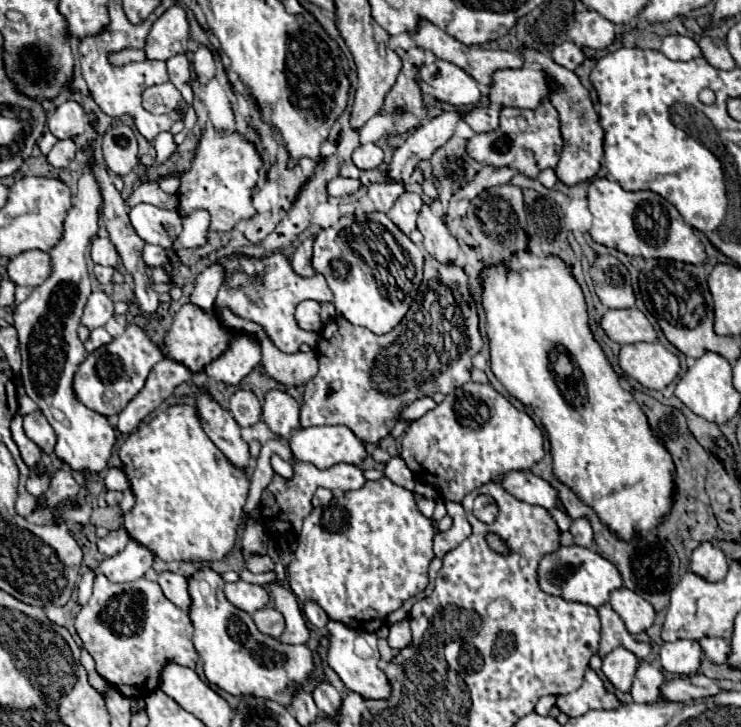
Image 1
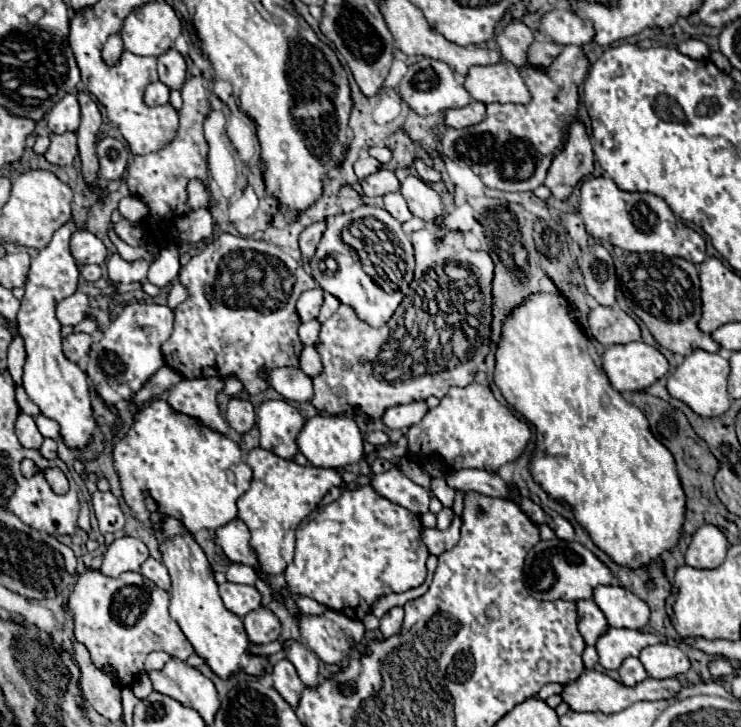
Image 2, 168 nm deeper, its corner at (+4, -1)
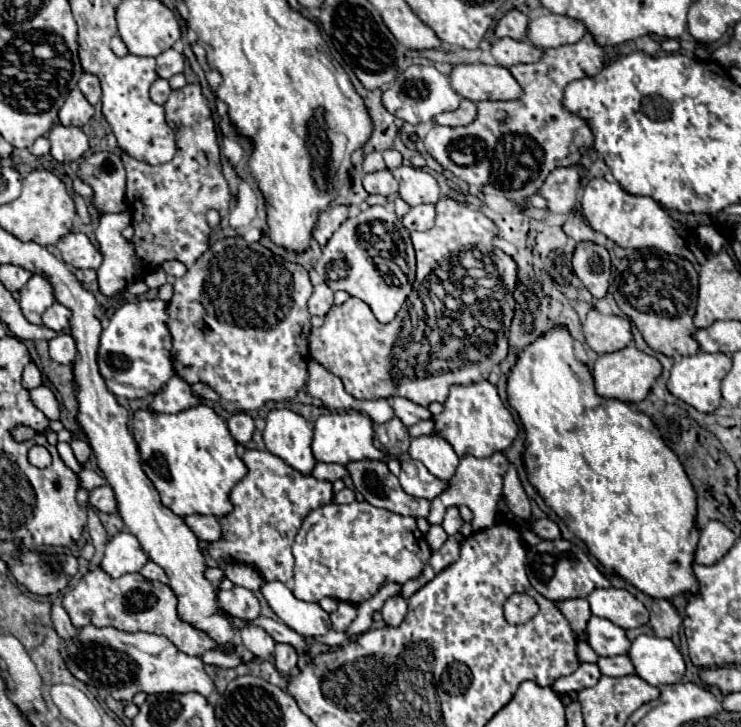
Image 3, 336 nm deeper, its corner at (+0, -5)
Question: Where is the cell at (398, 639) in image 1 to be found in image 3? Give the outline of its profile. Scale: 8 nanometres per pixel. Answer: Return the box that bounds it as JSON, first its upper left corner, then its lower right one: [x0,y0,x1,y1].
[381,594,407,626]

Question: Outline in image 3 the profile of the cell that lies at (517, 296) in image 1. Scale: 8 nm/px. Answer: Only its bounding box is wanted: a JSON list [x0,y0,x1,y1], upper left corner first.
[507,328,699,600]

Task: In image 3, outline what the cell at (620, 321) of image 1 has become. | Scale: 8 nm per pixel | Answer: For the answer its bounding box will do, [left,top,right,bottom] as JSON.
[583,310,631,354]

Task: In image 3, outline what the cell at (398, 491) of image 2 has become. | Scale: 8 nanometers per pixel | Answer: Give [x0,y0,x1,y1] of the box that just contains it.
[345,460,431,518]

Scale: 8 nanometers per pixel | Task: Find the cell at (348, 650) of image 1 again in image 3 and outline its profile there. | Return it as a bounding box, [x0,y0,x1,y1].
[261,580,331,638]

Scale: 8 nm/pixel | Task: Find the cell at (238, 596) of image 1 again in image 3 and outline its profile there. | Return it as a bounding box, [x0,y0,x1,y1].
[217,586,259,620]

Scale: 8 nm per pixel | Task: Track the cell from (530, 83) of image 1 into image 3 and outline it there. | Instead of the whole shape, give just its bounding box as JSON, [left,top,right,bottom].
[449,64,521,100]

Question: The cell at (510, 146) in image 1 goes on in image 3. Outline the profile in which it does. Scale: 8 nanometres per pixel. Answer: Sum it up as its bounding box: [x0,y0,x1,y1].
[425,32,605,202]

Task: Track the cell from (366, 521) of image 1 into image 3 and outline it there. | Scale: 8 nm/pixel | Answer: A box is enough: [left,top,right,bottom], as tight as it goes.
[293,502,431,604]

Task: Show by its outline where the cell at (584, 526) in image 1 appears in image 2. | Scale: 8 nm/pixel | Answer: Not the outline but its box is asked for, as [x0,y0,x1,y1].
[549,516,575,540]

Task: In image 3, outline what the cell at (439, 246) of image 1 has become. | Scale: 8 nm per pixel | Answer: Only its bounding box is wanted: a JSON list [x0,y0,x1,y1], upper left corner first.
[391,166,439,204]

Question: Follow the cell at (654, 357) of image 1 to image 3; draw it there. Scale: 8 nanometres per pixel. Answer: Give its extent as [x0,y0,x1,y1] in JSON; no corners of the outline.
[593,346,661,404]

